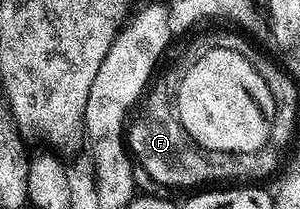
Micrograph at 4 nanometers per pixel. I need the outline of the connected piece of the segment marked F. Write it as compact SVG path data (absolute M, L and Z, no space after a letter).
M156 83L153 84L154 92L152 87L141 100L140 110L133 116L128 127L128 150L137 166L146 170L152 182L162 187L198 189L203 185L222 185L227 181L266 181L262 179L279 170L274 164L274 155L258 155L255 151L243 155L236 155L233 151L207 151L203 144L196 142L182 127L171 88L169 91L164 84Z

